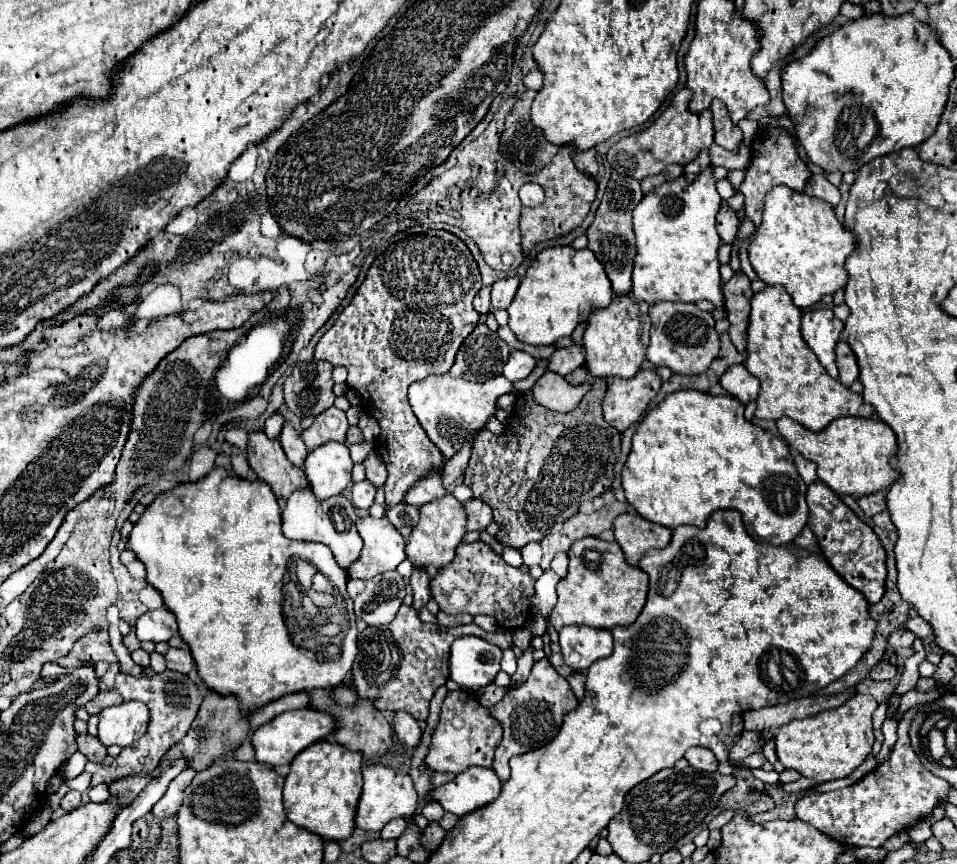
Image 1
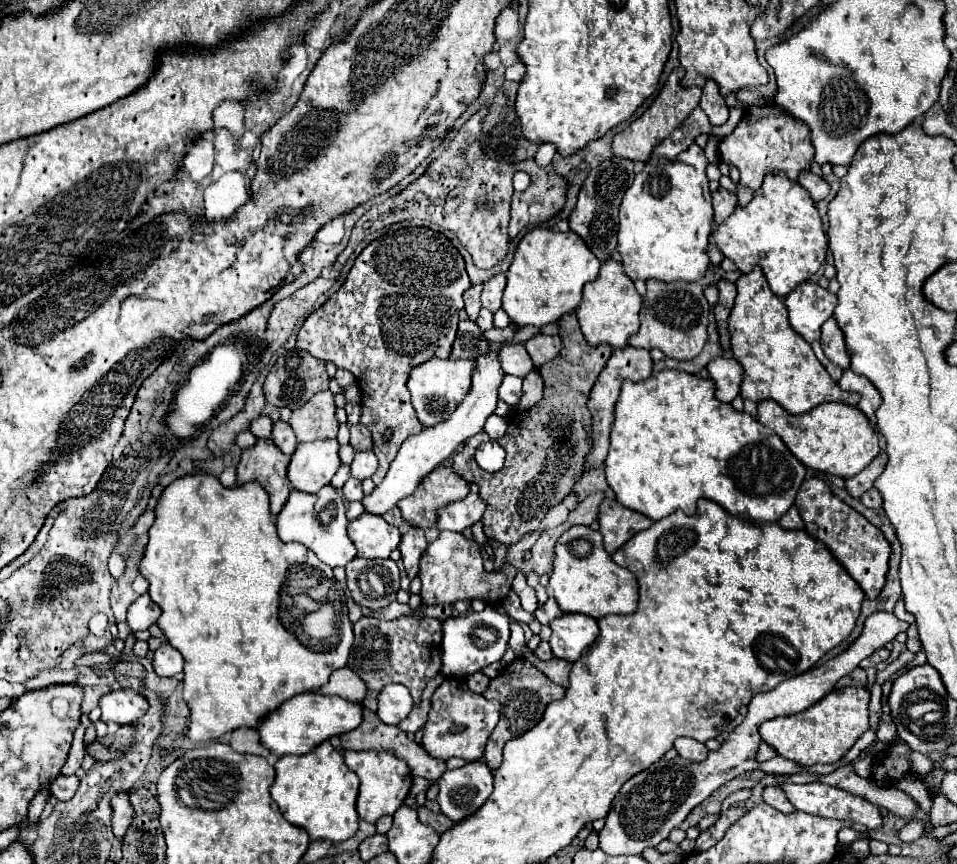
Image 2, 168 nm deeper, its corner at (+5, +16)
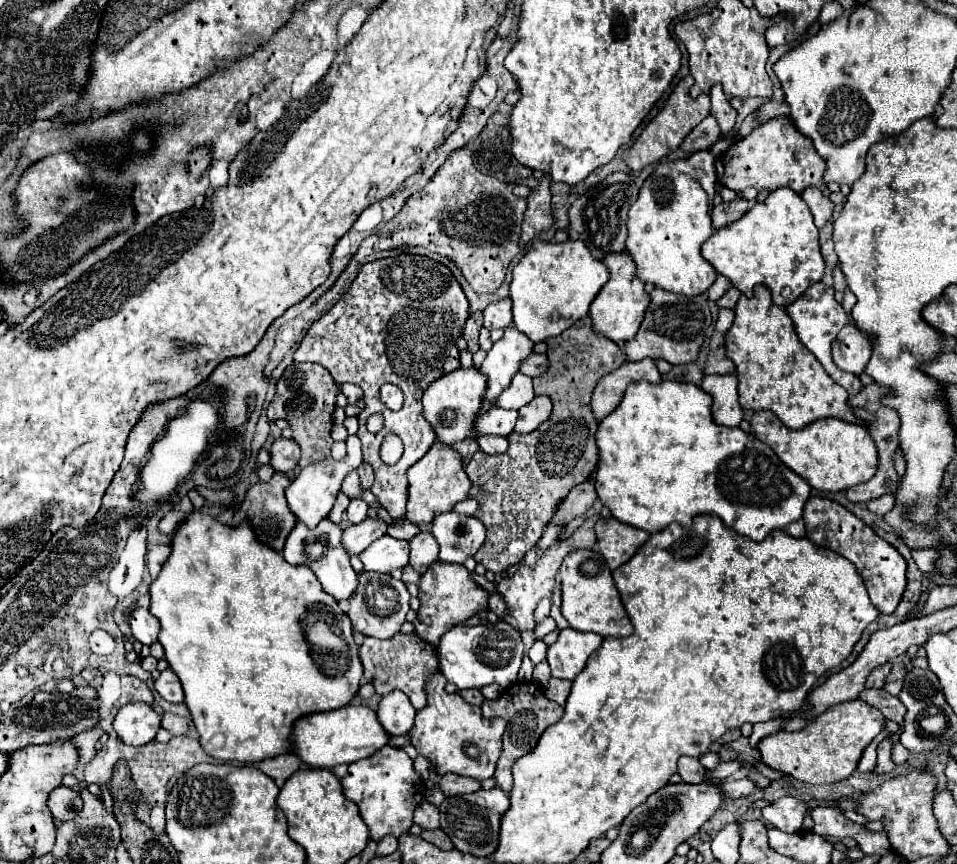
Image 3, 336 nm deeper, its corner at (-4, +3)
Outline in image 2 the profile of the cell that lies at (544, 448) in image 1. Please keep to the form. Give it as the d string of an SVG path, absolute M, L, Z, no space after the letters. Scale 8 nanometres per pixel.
M576 314L560 318L559 336L562 338L560 354L538 368L544 379L542 400L526 412L508 414L506 436L498 438L498 444L506 450L504 468L488 474L478 466L474 454L482 442L488 442L486 432L470 438L454 456L454 472L466 482L476 482L480 486L480 496L486 502L482 518L486 536L506 546L516 544L526 532L538 530L548 510L572 492L576 480L584 474L586 456L592 450L592 414L588 410L588 396L606 366L612 348L606 344L598 348L588 346Z

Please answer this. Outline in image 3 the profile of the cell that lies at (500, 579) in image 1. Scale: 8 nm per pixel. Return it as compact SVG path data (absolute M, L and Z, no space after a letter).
M437 561L421 575L417 597L421 601L421 609L417 611L417 621L413 623L415 633L423 641L437 645L441 635L447 633L451 627L467 621L477 611L487 609L489 593L471 579L471 573L463 565L447 565L443 561Z

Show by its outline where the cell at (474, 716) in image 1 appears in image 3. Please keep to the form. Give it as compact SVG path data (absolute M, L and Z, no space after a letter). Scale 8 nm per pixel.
M441 671L435 677L429 677L425 683L425 695L427 695L427 705L417 711L415 715L415 725L409 731L411 745L429 759L435 765L437 775L465 775L473 779L489 779L493 777L495 765L501 757L501 735L507 727L507 721L495 717L495 719L485 719L481 715L481 709L475 705L467 705L457 693L449 695L445 693L447 679Z

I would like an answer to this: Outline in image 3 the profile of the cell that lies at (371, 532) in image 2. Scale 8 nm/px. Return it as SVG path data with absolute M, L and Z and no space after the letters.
M383 535L375 539L359 559L365 565L365 571L391 573L393 569L403 569L409 563L409 543Z

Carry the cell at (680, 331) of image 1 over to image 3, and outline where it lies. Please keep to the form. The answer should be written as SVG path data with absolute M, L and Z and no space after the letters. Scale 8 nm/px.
M653 289L651 303L645 311L637 335L633 337L633 341L625 343L625 355L629 361L641 361L645 357L651 357L651 359L665 359L673 365L691 363L697 359L699 347L705 339L709 325L711 325L711 311L707 307L705 295L685 297L663 289Z

